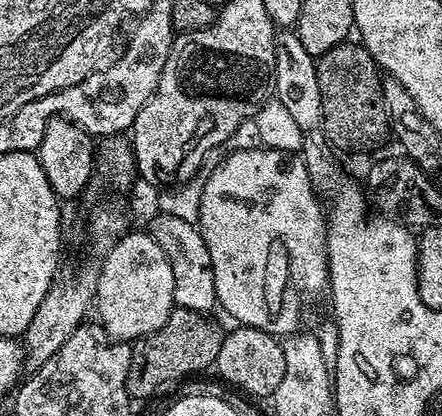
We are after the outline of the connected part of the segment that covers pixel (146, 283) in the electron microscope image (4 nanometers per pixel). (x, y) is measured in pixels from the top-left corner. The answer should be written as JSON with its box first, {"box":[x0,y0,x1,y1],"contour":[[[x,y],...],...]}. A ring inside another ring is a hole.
{"box":[94,231,176,343],"contour":[[[128,231],[119,238],[98,266],[99,282],[94,304],[103,329],[117,341],[134,343],[161,328],[176,307],[173,295],[173,267],[165,259],[165,251],[157,247],[150,232]]]}

